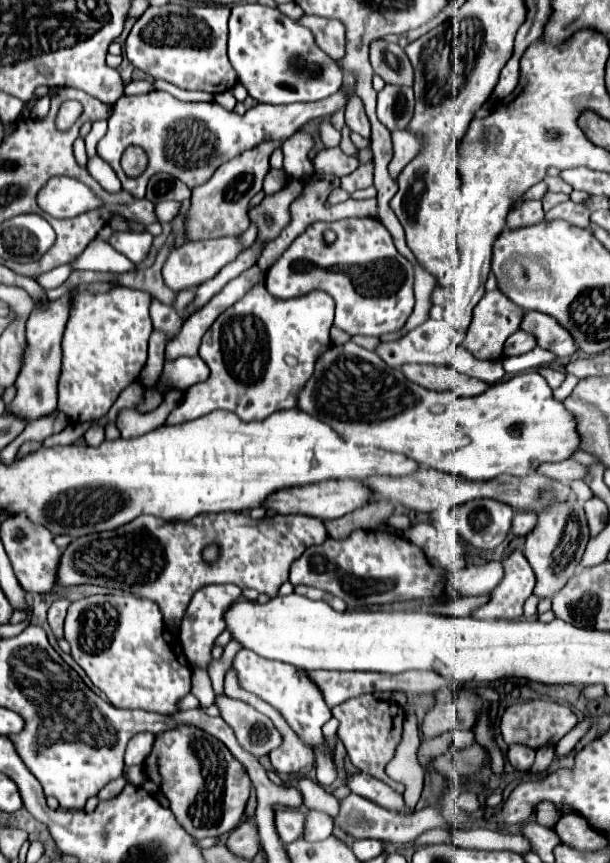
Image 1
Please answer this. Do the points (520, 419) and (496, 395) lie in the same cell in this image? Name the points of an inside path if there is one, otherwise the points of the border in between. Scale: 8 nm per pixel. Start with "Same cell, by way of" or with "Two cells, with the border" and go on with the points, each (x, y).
Same cell, by way of (517, 399)

